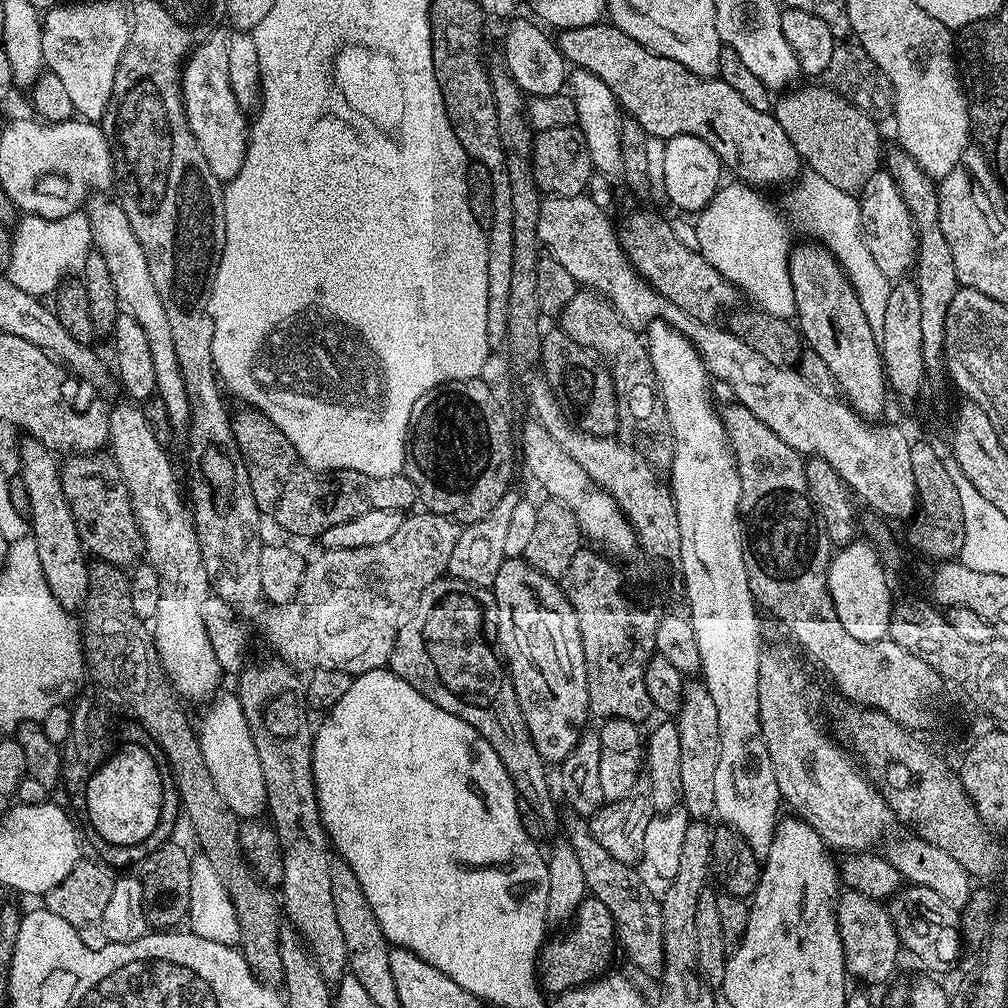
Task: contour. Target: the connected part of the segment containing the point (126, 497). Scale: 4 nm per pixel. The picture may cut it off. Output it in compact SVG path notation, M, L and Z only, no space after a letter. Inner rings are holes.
M100 452L72 454L65 460L68 461L60 464L62 490L66 494L66 502L70 506L70 510L74 514L74 522L78 526L78 534L85 549L91 555L93 552L97 561L106 564L135 565L141 559L144 551L144 539L132 509L132 495L126 490L126 482L122 478L122 470L118 470L116 461L112 459L111 455Z

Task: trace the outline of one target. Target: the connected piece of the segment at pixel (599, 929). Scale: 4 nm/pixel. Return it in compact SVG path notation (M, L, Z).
M589 895L580 904L580 909L574 913L575 924L576 929L573 932L566 933L561 940L549 939L541 951L538 972L542 977L543 987L549 993L552 991L560 994L565 990L575 989L607 973L608 963L612 960L612 951L618 948L614 918L610 910L606 910L606 906L598 902L596 896Z

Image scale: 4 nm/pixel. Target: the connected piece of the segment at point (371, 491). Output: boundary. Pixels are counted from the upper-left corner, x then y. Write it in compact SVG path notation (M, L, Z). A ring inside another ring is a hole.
M243 410L231 417L232 419L232 436L236 440L236 447L240 449L240 454L244 458L244 465L250 474L250 490L254 490L254 502L258 502L261 513L265 517L268 516L280 528L285 528L288 532L293 532L296 536L312 536L318 538L326 530L330 530L330 526L338 526L342 522L351 522L352 519L358 518L362 514L367 514L369 510L394 510L395 512L407 513L409 510L415 509L418 504L418 497L416 495L416 487L414 482L410 482L407 474L399 476L371 476L370 474L362 474L358 470L338 470L337 472L317 472L312 467L309 461L305 460L301 453L294 450L294 446L282 434L282 430L278 430L268 421L268 417L255 410Z

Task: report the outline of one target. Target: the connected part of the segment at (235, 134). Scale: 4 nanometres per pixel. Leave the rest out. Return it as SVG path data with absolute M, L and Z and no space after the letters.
M215 35L207 36L184 62L180 78L180 89L184 99L184 113L190 130L202 150L202 158L210 170L221 182L234 179L248 149L250 120L245 109L238 106L234 90L230 88L230 70L228 69L228 45Z

